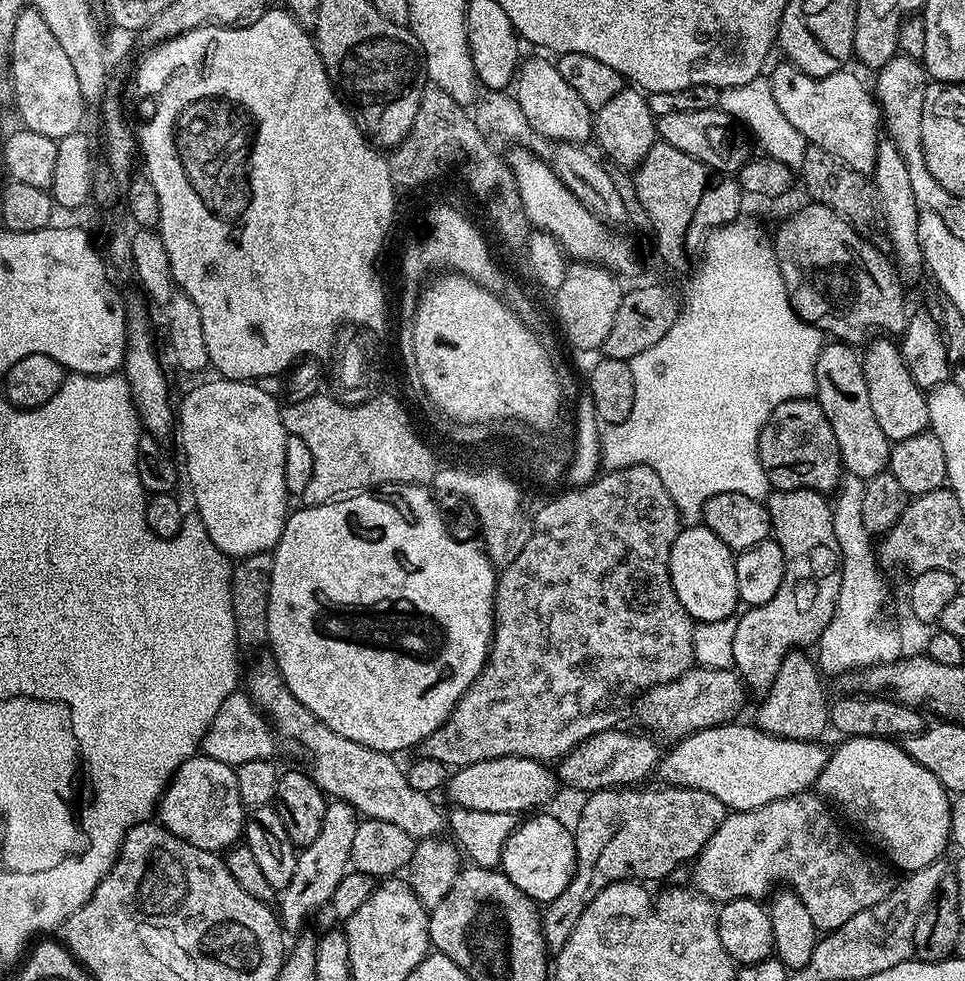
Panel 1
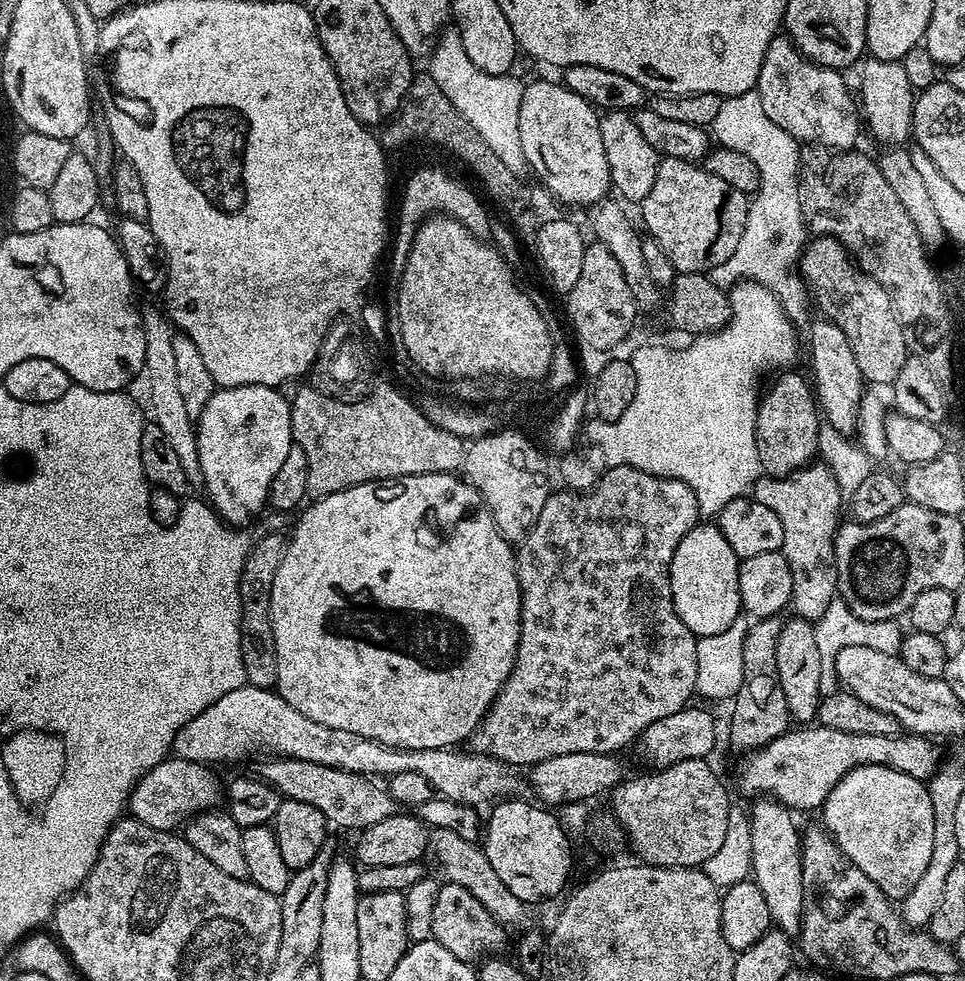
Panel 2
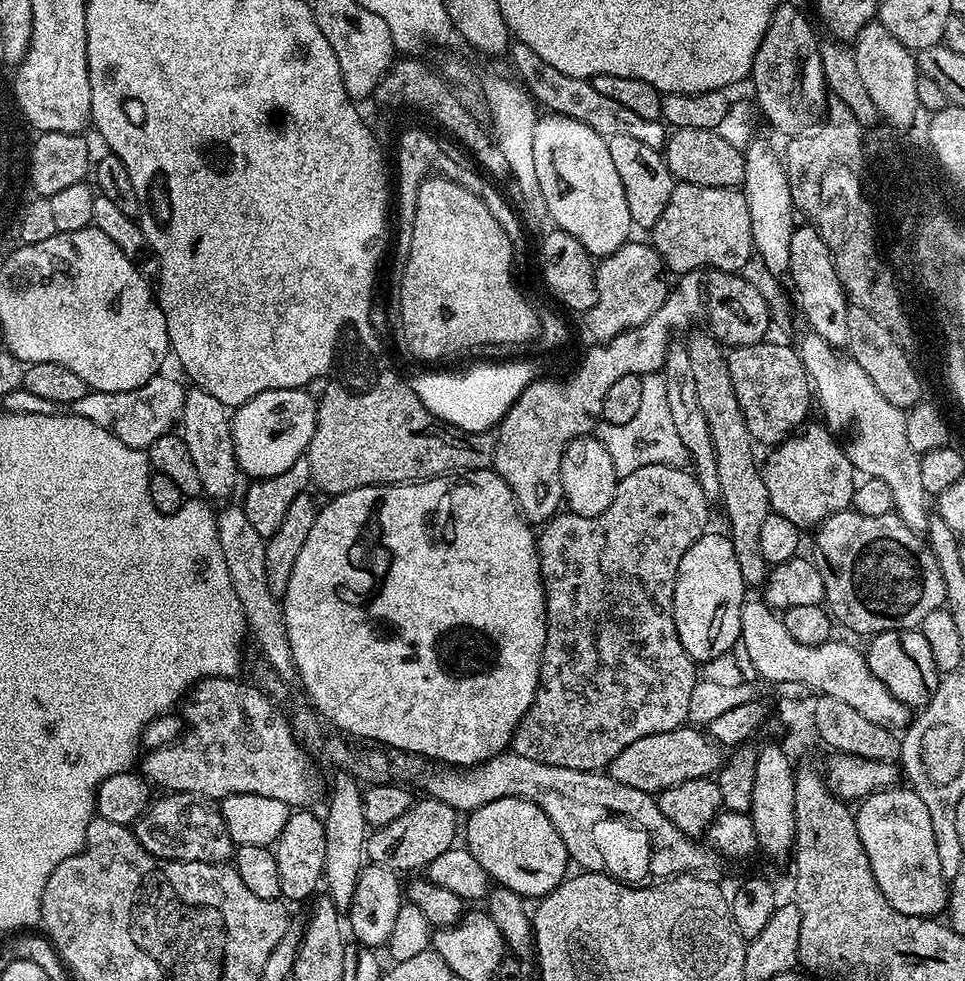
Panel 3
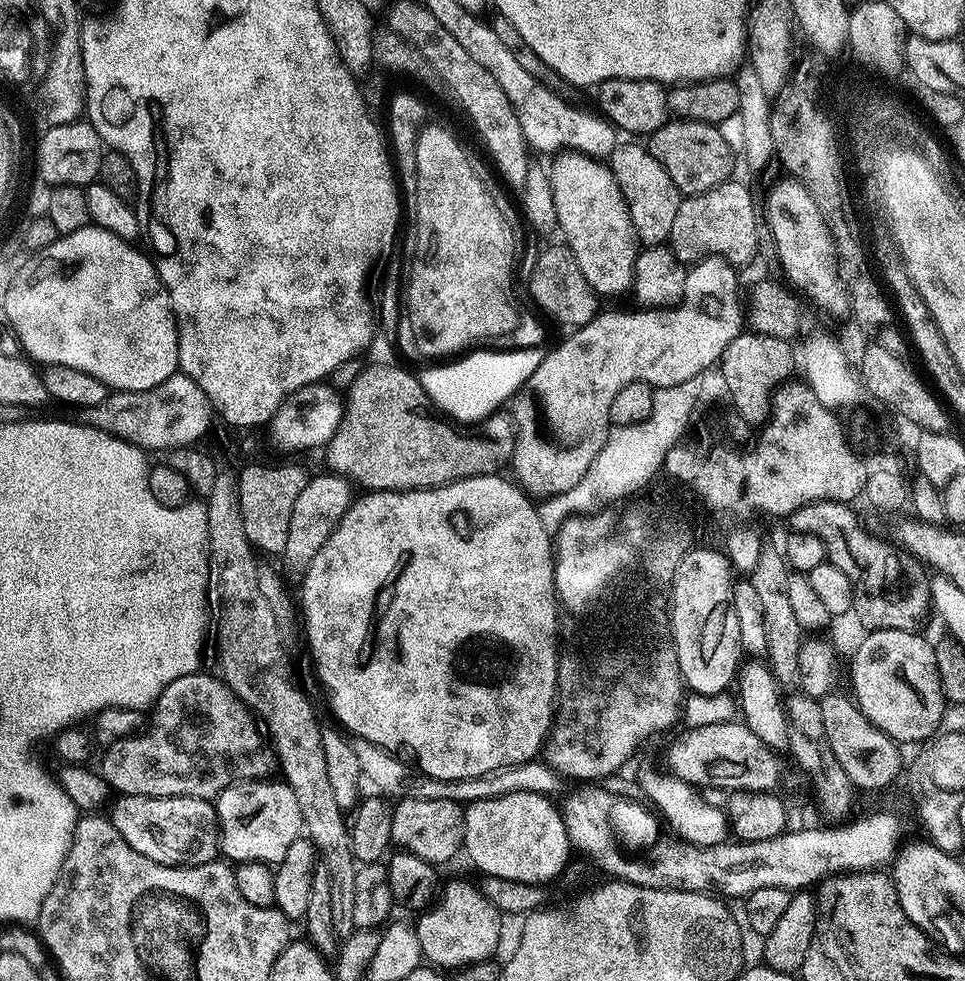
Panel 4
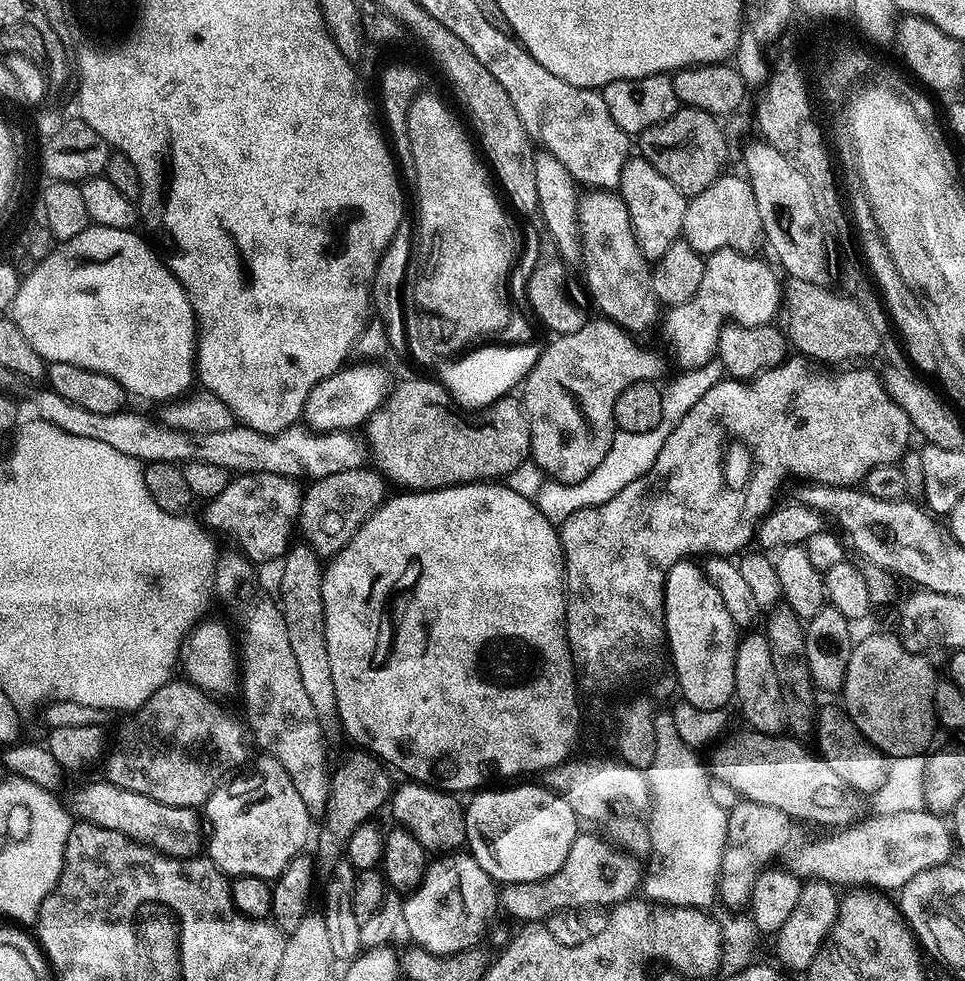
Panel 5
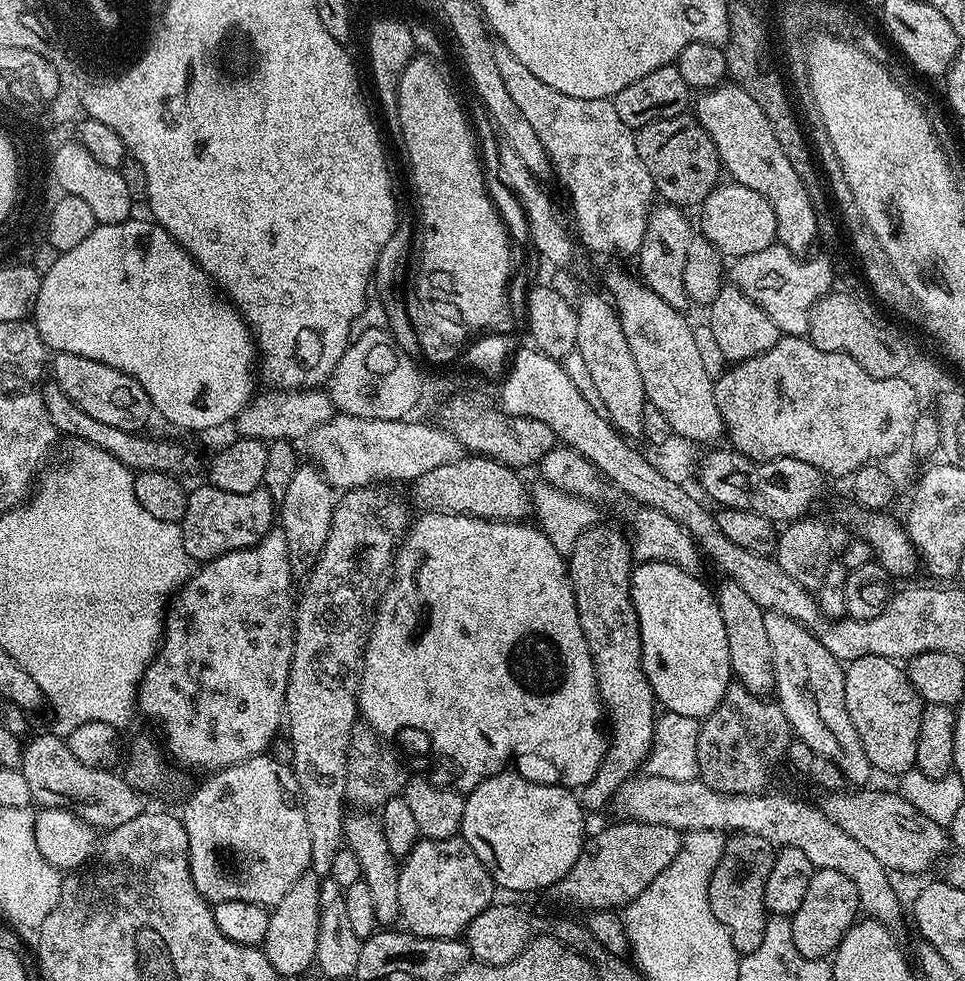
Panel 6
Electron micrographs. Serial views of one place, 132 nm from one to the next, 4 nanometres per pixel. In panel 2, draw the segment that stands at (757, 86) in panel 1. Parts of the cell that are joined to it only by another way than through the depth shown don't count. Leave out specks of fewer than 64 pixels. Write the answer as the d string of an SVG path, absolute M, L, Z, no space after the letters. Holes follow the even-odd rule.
M755 90L721 99L718 118L714 118L714 122L710 125L710 132L719 147L729 148L738 154L746 154L746 158L754 162L760 175L760 188L751 197L746 214L746 230L742 230L742 242L738 242L738 250L734 250L730 268L737 272L737 277L765 284L779 298L781 306L784 307L784 313L793 322L800 322L804 319L807 321L809 319L808 308L810 312L808 289L799 271L794 270L806 243L806 235L804 236L806 225L798 202L801 145L793 136L786 134L782 126L774 126L774 122L770 122L766 110L762 110L762 98Z

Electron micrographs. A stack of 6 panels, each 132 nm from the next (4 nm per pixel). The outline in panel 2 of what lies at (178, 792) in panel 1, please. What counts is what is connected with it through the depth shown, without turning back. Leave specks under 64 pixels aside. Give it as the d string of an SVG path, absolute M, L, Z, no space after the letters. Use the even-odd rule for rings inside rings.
M169 758L163 760L158 766L154 766L154 770L147 772L136 783L136 788L132 792L130 801L130 812L135 819L141 820L143 824L150 825L151 828L157 828L160 832L172 832L179 829L181 825L192 819L193 816L215 809L216 804L222 800L222 784L216 781L216 776L211 767L207 764L199 764L198 762L190 762L189 760L178 760Z

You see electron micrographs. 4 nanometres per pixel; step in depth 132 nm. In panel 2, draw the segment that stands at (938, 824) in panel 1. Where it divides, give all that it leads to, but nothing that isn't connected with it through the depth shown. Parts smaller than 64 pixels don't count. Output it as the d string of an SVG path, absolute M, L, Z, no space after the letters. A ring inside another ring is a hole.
M859 764L845 774L824 799L823 827L836 845L844 851L850 864L855 864L884 891L893 902L903 901L911 892L926 866L930 866L930 854L934 854L934 806L928 793L927 783L910 778L910 774L894 770L890 766Z

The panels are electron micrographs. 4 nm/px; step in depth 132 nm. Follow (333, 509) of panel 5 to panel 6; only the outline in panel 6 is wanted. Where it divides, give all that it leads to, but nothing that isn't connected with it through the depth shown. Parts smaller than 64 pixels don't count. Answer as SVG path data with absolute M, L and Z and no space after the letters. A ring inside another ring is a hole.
M472 454L458 462L446 462L446 466L438 466L411 481L410 500L415 507L417 504L420 510L430 512L456 512L459 516L477 516L483 520L524 522L529 519L528 515L533 515L534 509L529 485L524 485L520 476L515 468L507 468L488 456Z

